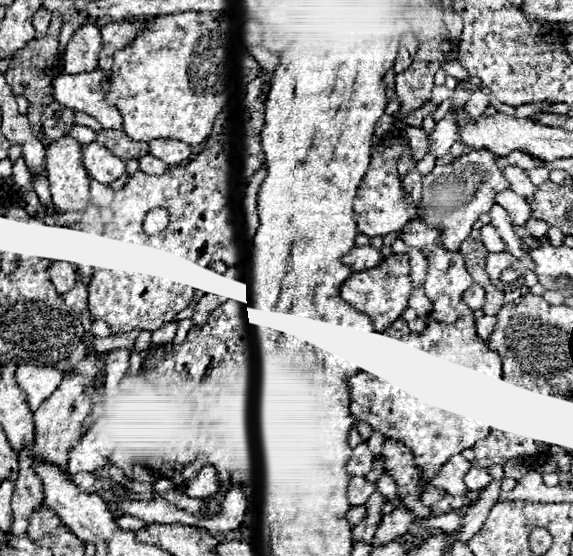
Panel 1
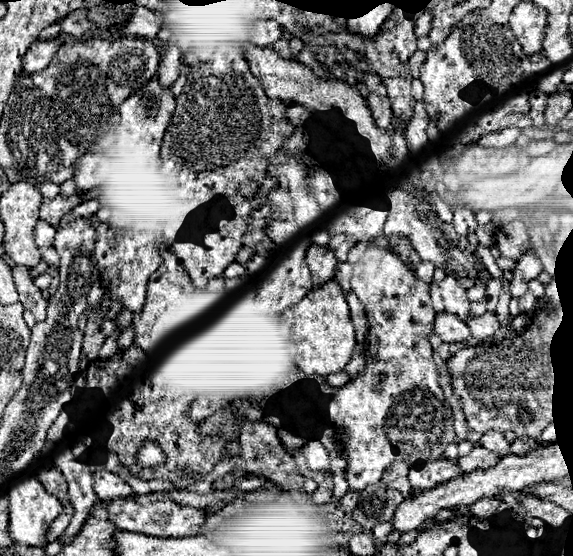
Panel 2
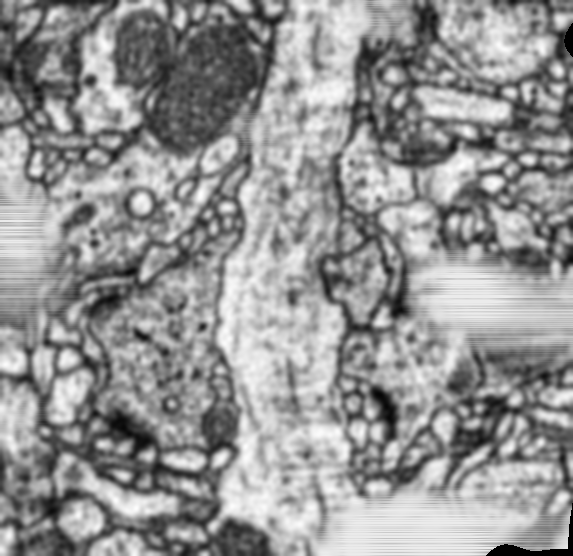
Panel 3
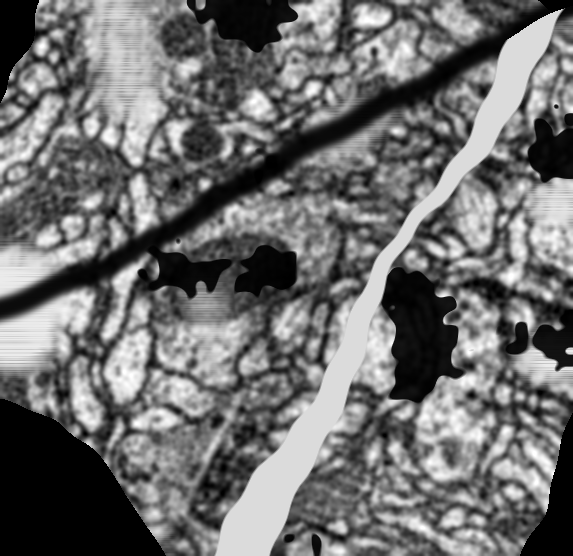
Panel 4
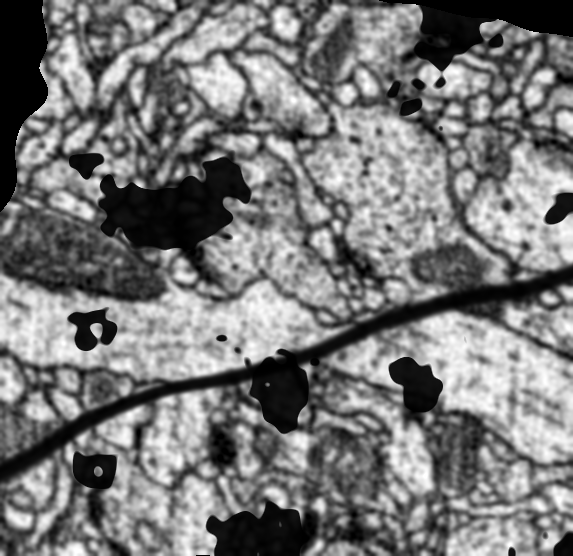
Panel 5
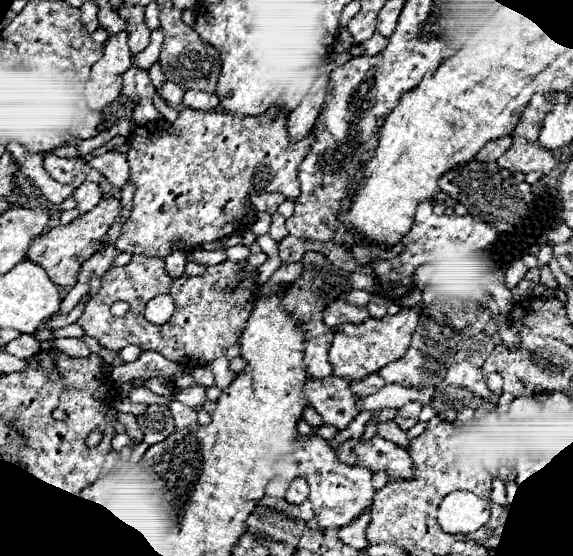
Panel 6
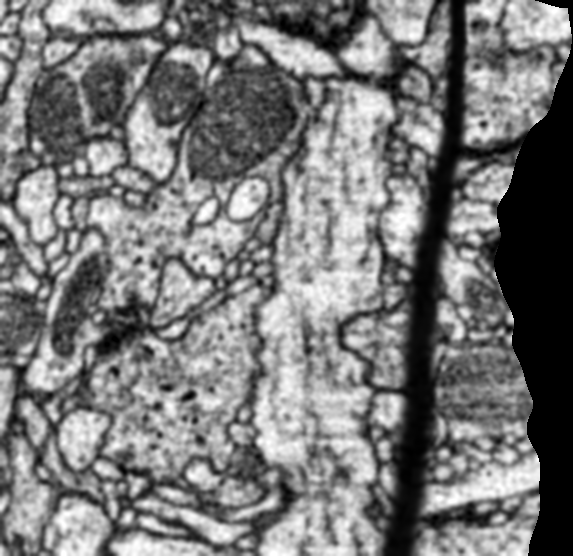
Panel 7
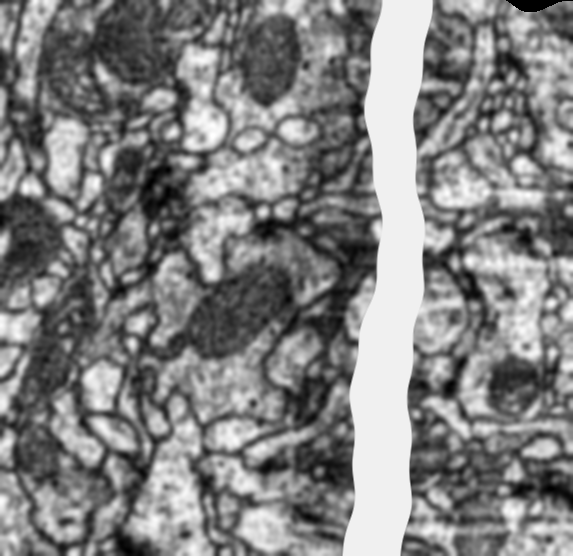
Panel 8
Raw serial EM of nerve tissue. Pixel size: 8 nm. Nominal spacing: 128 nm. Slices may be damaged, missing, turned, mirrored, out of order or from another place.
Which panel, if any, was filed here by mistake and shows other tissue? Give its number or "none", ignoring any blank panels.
none

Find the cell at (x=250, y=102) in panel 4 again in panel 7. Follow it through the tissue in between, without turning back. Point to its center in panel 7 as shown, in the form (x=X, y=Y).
(x=106, y=154)

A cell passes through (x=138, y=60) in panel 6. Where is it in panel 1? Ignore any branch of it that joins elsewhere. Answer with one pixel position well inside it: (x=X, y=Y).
(x=101, y=195)

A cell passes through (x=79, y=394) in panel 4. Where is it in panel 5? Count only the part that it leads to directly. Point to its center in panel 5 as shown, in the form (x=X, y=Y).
(x=285, y=25)

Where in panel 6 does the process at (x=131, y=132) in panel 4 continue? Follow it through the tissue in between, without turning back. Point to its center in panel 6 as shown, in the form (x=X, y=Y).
(x=105, y=87)

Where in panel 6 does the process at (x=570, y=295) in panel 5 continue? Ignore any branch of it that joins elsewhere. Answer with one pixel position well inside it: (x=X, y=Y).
(x=390, y=16)

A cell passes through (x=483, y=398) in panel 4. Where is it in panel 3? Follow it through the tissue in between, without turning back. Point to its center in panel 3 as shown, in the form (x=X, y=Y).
(x=425, y=363)

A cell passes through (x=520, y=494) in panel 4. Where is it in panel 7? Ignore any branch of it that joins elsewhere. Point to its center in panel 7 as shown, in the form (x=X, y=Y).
(x=504, y=455)

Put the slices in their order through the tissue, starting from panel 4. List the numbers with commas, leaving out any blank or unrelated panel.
4, 8, 2, 7, 3, 1, 5, 6

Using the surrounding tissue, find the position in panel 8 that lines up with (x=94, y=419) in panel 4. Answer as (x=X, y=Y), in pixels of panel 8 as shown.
(x=173, y=485)

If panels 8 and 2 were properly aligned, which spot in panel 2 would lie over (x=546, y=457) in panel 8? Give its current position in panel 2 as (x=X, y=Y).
(x=459, y=488)

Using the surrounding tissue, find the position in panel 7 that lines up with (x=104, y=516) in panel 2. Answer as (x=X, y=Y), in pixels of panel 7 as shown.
(x=153, y=527)

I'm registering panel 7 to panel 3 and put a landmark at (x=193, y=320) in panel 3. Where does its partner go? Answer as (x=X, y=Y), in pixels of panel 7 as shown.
(x=210, y=366)

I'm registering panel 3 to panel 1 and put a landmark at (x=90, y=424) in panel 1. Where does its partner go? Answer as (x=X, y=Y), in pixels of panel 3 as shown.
(x=45, y=375)

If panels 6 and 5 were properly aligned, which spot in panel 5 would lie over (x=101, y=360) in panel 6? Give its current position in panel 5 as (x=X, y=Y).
(x=187, y=171)

